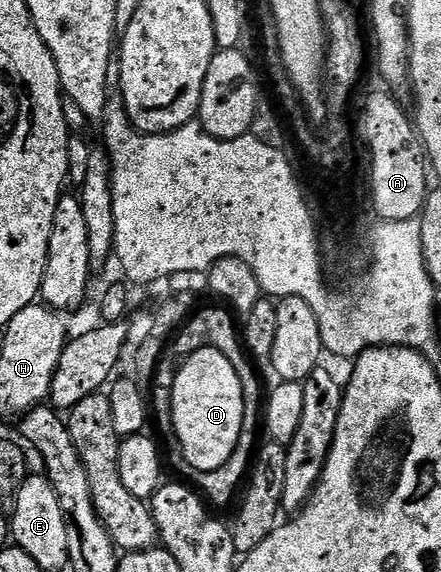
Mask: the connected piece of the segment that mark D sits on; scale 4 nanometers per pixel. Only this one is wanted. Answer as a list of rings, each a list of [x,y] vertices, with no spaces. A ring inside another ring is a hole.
[[[208,347],[191,352],[174,375],[170,401],[174,419],[172,432],[178,435],[180,455],[201,472],[220,470],[220,466],[232,458],[244,426],[244,390],[236,370],[232,370],[229,356]]]

